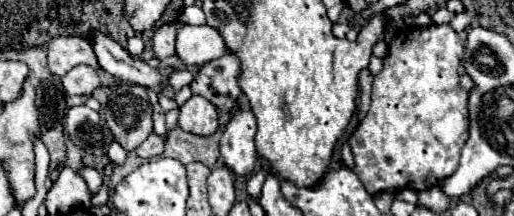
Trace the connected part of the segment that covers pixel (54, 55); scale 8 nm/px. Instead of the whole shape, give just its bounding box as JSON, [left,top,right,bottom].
[47,36,97,76]

